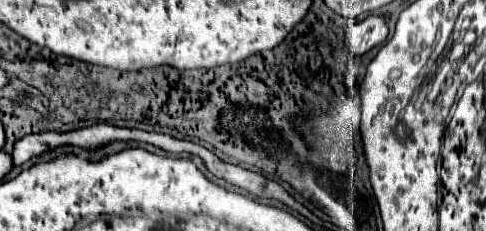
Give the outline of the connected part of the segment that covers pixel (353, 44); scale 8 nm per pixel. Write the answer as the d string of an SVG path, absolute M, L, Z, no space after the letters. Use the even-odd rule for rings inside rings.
M368 16L366 20L354 22L345 29L345 38L352 56L362 56L370 48L382 44L388 36L386 20L380 16Z

